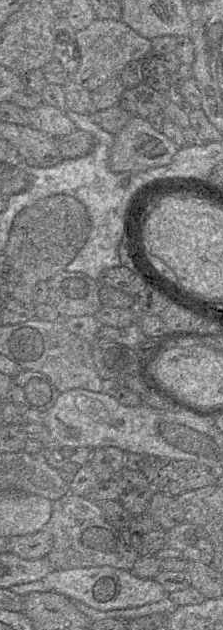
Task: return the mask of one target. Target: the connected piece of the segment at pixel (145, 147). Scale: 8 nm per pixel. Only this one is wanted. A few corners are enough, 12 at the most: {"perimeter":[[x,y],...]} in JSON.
{"perimeter":[[146,118],[114,135],[113,172],[169,164],[178,147]]}

